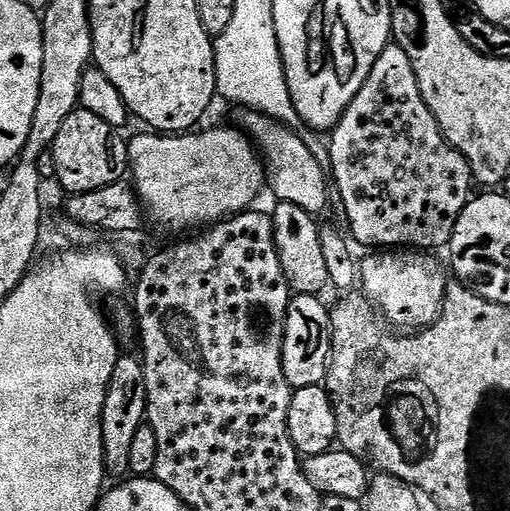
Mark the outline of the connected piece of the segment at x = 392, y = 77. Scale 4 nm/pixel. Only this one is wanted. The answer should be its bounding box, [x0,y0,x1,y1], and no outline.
[329,42,474,250]

